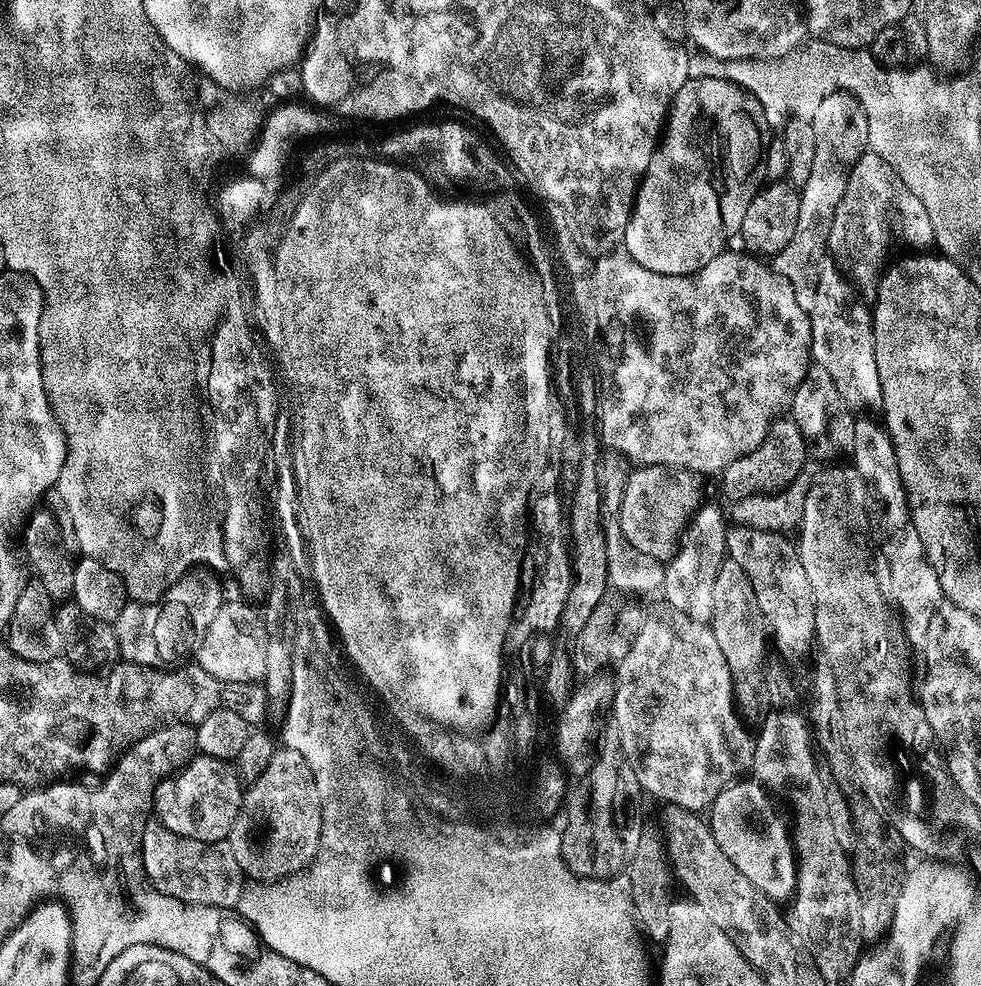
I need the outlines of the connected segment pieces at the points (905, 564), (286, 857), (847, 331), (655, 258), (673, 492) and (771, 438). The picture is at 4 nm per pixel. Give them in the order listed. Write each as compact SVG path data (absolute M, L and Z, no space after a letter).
M868 418L856 420L850 460L856 463L853 464L854 471L864 479L871 495L872 492L876 495L876 500L884 511L880 516L880 528L884 531L884 556L888 559L886 584L909 649L923 650L926 646L926 630L930 630L930 618L934 618L938 606L944 600L944 591L938 582L938 574L934 574L926 558L922 538L918 530L914 530L912 516L908 513L908 496L904 492L904 483L898 470L898 458L892 437L879 423L876 424L871 424Z
M280 746L275 749L270 762L258 775L253 784L242 792L240 809L228 831L226 847L234 854L234 862L238 862L241 873L252 882L271 882L283 880L291 876L301 867L300 855L304 847L315 845L320 837L320 800L315 792L314 778L310 774L310 766L306 766L306 758L298 754L298 750Z
M825 266L820 269L818 274L818 290L814 294L814 306L810 309L812 318L812 360L815 367L826 370L826 374L830 374L830 378L834 382L834 386L838 390L838 394L844 399L844 405L848 407L853 413L868 414L871 408L876 410L883 409L884 403L882 402L882 382L878 378L878 362L874 362L874 334L872 333L872 312L864 310L858 304L848 304L848 298L852 295L848 282L840 275L840 271L835 266Z
M689 78L684 83L682 90L678 90L672 107L668 109L668 119L662 129L662 139L657 143L656 153L650 158L650 166L644 177L641 178L639 188L636 189L636 202L632 206L632 217L626 226L626 234L622 245L623 251L630 253L634 258L634 262L638 262L646 270L654 270L654 274L691 276L692 273L699 272L701 268L704 268L706 262L710 262L719 252L725 251L727 244L724 243L731 236L735 237L739 233L742 218L746 218L746 206L750 206L750 202L756 197L756 193L765 179L766 139L764 140L763 134L760 133L760 124L763 120L764 112L760 109L760 103L744 89L739 88L736 84L731 84L728 80Z
M640 466L629 471L627 475L628 481L625 484L621 504L622 534L625 535L626 542L630 544L637 554L649 558L649 560L667 562L676 555L690 521L701 507L700 492L696 489L695 482L692 481L695 479L684 478L688 480L679 480L676 477L679 475L669 474L659 466Z
M781 418L772 425L772 431L753 452L730 462L730 466L724 469L724 496L728 502L737 502L751 496L771 496L781 492L791 486L800 472L805 471L804 463L809 463L809 460L808 447L804 445L795 420Z

